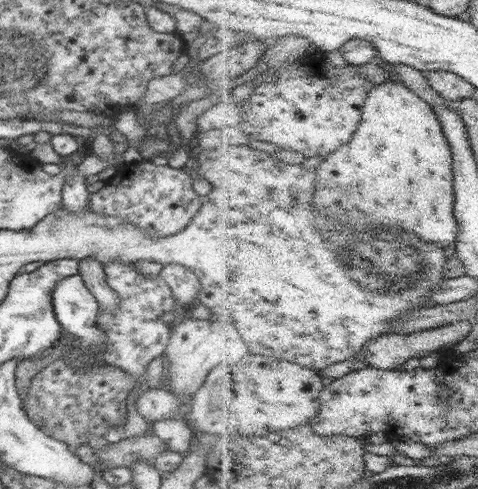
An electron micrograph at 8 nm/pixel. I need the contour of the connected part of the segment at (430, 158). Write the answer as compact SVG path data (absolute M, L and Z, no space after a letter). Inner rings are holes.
M401 80L378 85L365 105L364 121L350 144L328 154L317 168L316 207L327 216L348 223L358 231L364 227L400 225L416 232L424 241L448 247L459 239L455 212L455 154L435 107Z

